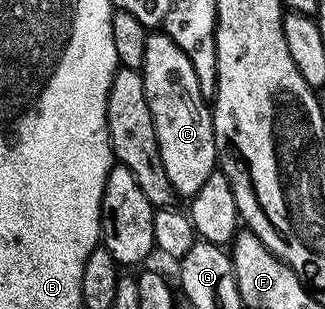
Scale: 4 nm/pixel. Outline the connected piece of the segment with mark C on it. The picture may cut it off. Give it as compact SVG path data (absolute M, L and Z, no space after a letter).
M160 30L151 31L146 37L140 71L144 98L148 98L148 110L152 110L152 126L156 130L156 146L160 146L164 174L168 174L168 182L172 182L179 197L195 196L218 163L214 117L208 97L200 90L200 82L196 82L196 70L192 70L188 54Z

